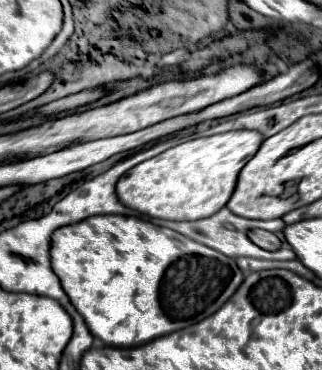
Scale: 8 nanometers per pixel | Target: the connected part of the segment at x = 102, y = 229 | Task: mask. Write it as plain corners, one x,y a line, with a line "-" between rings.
96,215
56,229
52,233
50,255
52,269
58,275
62,289
84,317
90,333
114,347
138,347
208,317
212,311
218,311
244,281
244,275
232,257
212,251
172,229
126,215

